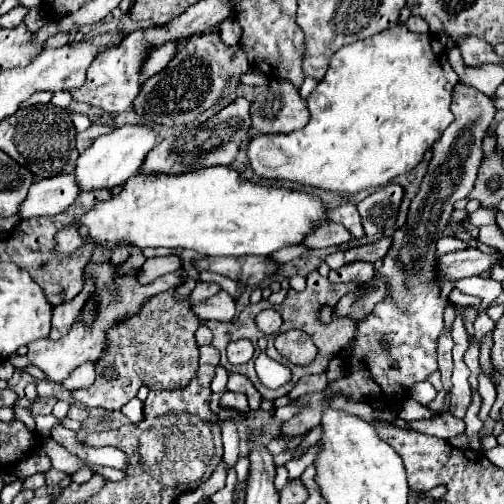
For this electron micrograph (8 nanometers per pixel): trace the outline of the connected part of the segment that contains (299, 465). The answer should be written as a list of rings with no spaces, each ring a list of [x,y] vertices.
[[[318,444],[312,446],[310,450],[308,450],[307,454],[303,455],[301,458],[288,461],[286,463],[286,468],[288,470],[289,479],[293,480],[300,478],[307,466],[311,463],[314,463],[317,452],[319,452]]]

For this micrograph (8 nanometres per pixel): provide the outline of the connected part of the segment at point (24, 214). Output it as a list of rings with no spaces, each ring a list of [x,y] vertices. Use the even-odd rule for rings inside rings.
[[[73,174],[35,180],[19,208],[19,218],[29,220],[37,216],[55,216],[67,210],[67,206],[71,206],[77,196],[79,188]]]

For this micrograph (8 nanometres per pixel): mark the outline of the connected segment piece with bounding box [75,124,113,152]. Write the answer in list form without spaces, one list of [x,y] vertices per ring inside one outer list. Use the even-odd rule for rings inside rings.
[[[91,124],[85,132],[81,132],[81,134],[77,134],[75,136],[75,140],[77,140],[77,150],[79,152],[83,152],[85,148],[89,148],[95,140],[97,140],[97,136],[103,136],[103,134],[109,134],[113,128],[109,128],[109,126],[101,126],[101,124]]]

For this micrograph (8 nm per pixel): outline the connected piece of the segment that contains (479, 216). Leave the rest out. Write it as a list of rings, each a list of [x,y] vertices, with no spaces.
[[[479,208],[479,210],[475,210],[473,214],[469,214],[467,220],[469,220],[469,224],[473,224],[475,228],[481,228],[481,226],[485,226],[485,224],[495,224],[495,212],[489,210],[489,208]]]

